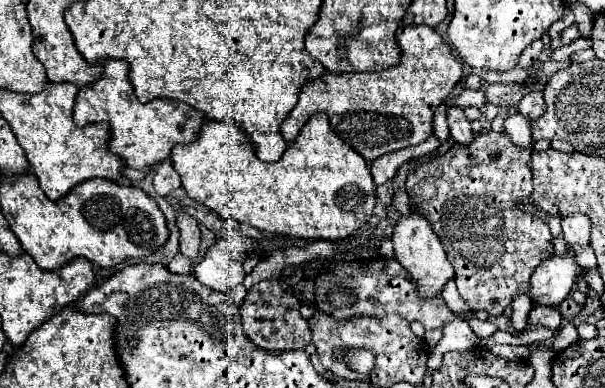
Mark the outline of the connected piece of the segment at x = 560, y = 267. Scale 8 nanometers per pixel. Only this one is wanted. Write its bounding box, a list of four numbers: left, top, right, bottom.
[530,247,580,305]

